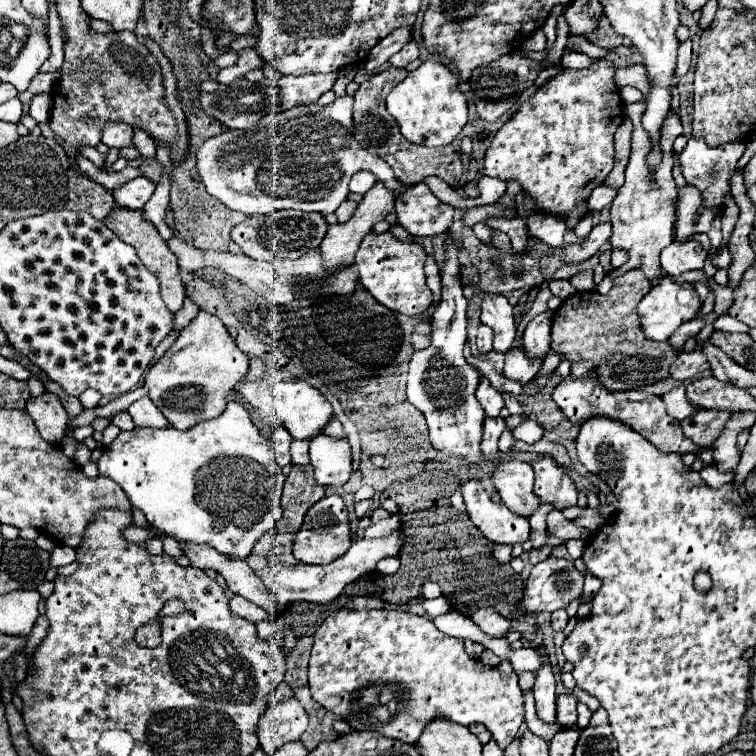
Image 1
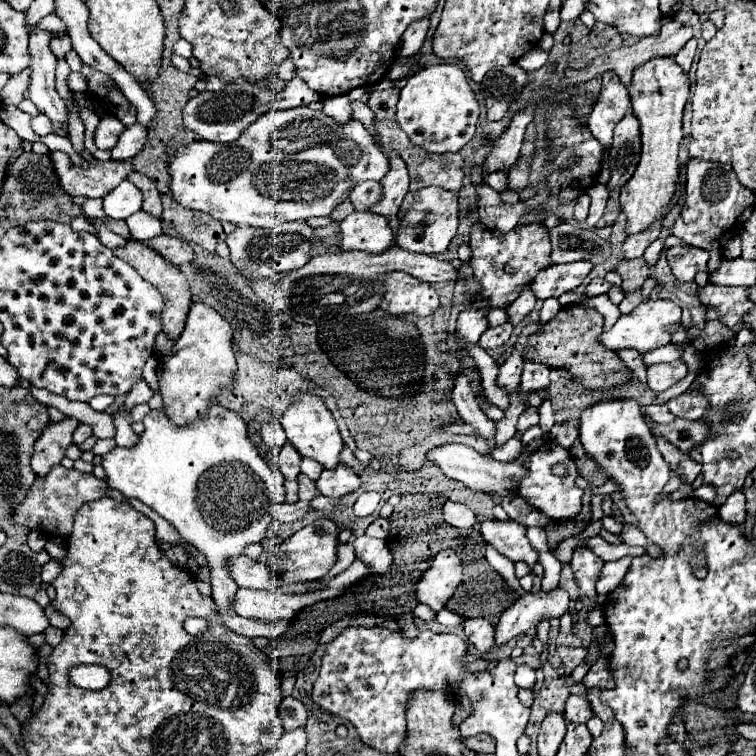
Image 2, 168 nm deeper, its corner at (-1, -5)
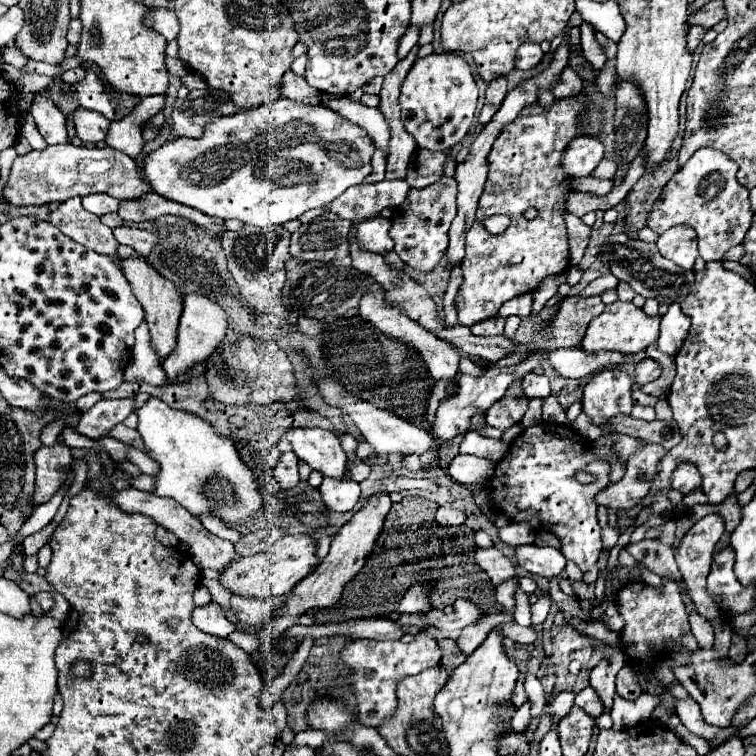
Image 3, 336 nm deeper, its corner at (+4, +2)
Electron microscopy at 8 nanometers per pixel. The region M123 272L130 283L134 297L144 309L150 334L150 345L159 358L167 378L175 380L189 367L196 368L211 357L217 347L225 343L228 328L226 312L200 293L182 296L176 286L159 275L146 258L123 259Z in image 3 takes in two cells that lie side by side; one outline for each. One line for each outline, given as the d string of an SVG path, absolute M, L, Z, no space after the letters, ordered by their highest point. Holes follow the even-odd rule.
M146 258L123 259L123 272L130 283L134 297L144 309L145 320L150 334L150 345L159 358L159 364L164 364L168 355L171 355L177 344L177 330L183 310L183 296L176 290L176 286L159 275L146 261Z
M190 293L183 296L183 310L177 330L177 344L173 353L166 357L164 364L161 364L167 378L175 380L189 367L196 368L196 363L198 366L202 365L203 361L211 357L211 353L217 347L225 343L227 328L227 315L220 305L200 293Z

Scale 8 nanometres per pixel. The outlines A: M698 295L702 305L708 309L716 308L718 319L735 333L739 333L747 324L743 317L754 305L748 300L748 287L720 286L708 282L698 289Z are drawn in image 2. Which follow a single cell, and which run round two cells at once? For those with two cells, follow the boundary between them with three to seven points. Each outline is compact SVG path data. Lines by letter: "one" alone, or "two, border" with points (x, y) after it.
A: one

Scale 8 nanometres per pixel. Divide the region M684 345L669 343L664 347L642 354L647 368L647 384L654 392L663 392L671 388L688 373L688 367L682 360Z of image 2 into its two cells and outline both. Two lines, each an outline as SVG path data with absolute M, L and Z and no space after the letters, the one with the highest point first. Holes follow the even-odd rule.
M669 343L664 347L642 354L642 361L649 367L653 364L669 363L681 359L684 353L684 345Z
M682 359L669 363L653 364L647 368L647 384L654 392L663 392L679 380L683 380L688 370Z

